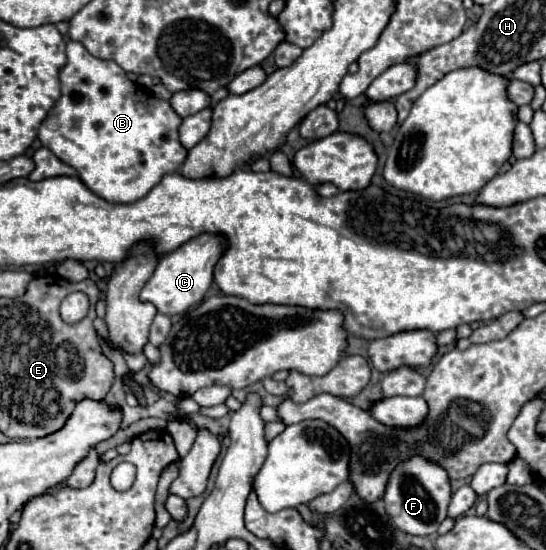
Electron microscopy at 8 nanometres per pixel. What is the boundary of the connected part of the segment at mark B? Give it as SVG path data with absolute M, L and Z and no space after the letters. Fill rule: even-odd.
M68 41L66 53L68 63L60 73L62 97L48 113L50 121L44 121L40 125L38 139L56 157L60 157L60 161L74 167L80 181L84 181L84 185L88 185L92 193L100 193L100 197L112 203L138 201L148 193L148 189L152 189L152 185L160 183L160 177L176 173L182 167L188 155L188 151L178 141L178 127L182 119L174 113L168 101L144 97L140 87L132 83L114 61L104 61L90 55L78 41ZM72 119L80 119L78 127L72 127Z

